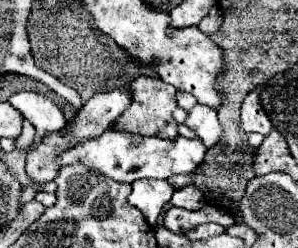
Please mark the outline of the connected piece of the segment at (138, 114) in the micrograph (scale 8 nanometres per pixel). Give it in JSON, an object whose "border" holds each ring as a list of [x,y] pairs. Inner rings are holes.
{"border":[[[139,76],[131,82],[133,86],[133,104],[119,116],[117,128],[121,130],[133,130],[141,136],[157,136],[157,138],[177,138],[177,122],[173,120],[173,110],[177,108],[177,90],[163,82],[161,78],[153,76]]]}

